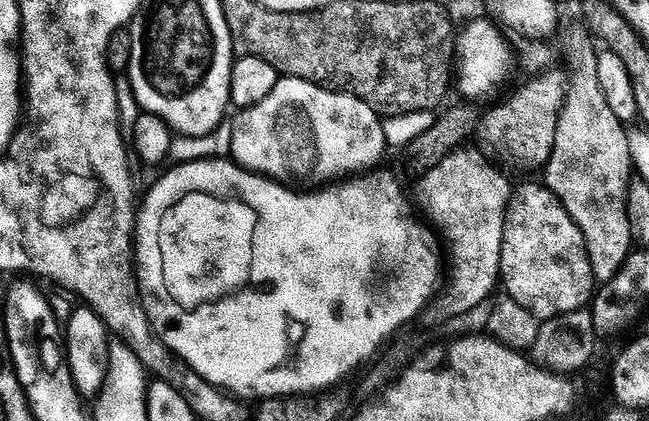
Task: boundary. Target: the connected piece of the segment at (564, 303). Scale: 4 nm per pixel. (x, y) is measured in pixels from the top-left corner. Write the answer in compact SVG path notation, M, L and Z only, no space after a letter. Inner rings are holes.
M546 186L519 193L504 222L500 279L507 299L526 306L543 322L585 307L593 299L592 267L582 230L566 214L560 200Z

